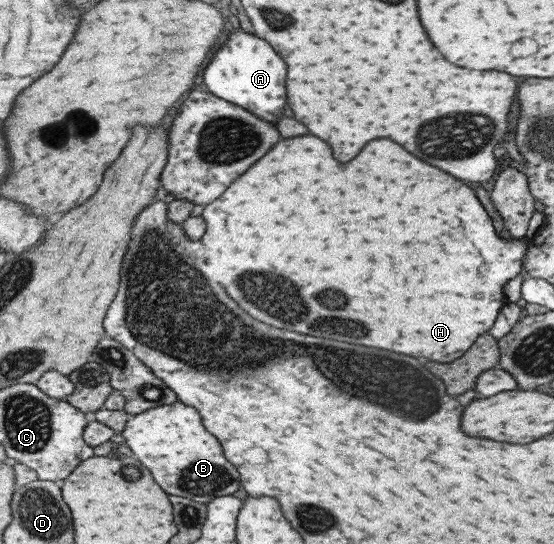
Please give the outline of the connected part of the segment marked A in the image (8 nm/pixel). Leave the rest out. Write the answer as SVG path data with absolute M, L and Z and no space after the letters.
M234 29L226 34L226 40L210 56L208 64L202 70L202 82L206 90L212 92L214 96L252 114L258 114L258 118L274 124L286 104L284 74L286 74L284 62L274 54L274 50L264 40L242 29Z

